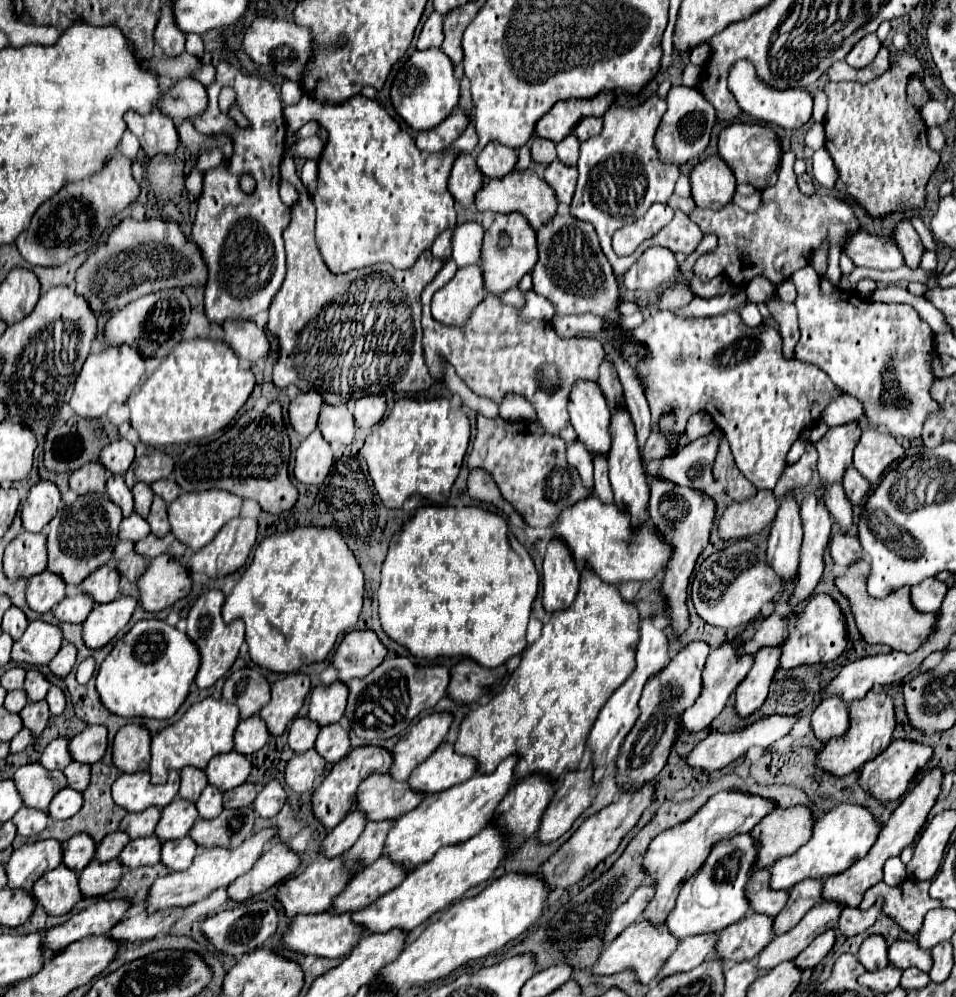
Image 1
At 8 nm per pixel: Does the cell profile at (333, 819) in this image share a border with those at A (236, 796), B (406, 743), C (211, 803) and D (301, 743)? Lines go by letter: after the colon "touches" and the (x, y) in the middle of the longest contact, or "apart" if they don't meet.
A: apart
B: touches (392, 761)
C: apart
D: apart

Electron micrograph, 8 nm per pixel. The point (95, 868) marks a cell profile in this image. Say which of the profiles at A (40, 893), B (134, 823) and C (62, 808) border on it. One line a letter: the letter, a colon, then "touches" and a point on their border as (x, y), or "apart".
A: touches (78, 886)
B: apart
C: apart

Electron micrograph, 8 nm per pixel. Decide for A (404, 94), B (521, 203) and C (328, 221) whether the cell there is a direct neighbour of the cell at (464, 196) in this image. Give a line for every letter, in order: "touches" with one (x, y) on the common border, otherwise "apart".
A: apart
B: touches (477, 192)
C: touches (448, 179)

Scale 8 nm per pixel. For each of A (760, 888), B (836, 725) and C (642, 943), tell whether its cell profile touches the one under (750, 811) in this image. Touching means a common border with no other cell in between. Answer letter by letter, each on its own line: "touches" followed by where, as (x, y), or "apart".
A: apart
B: apart
C: touches (652, 921)

